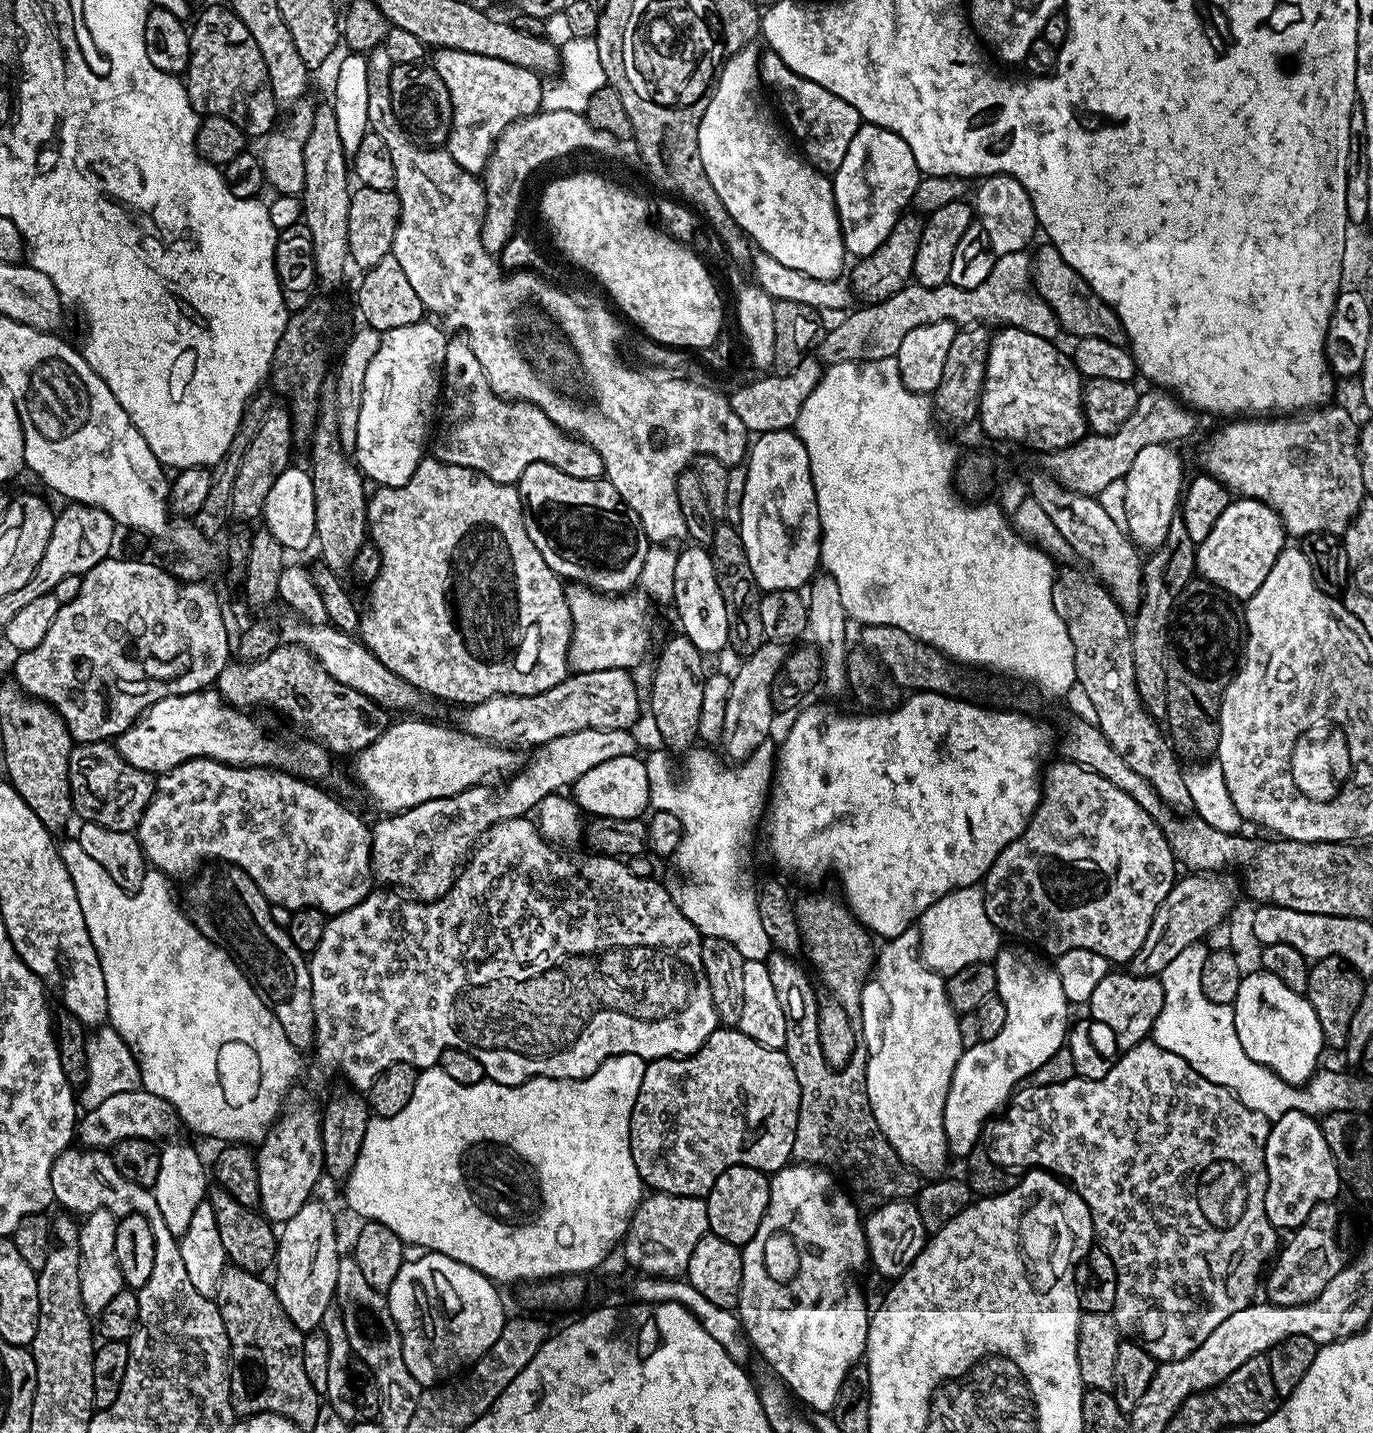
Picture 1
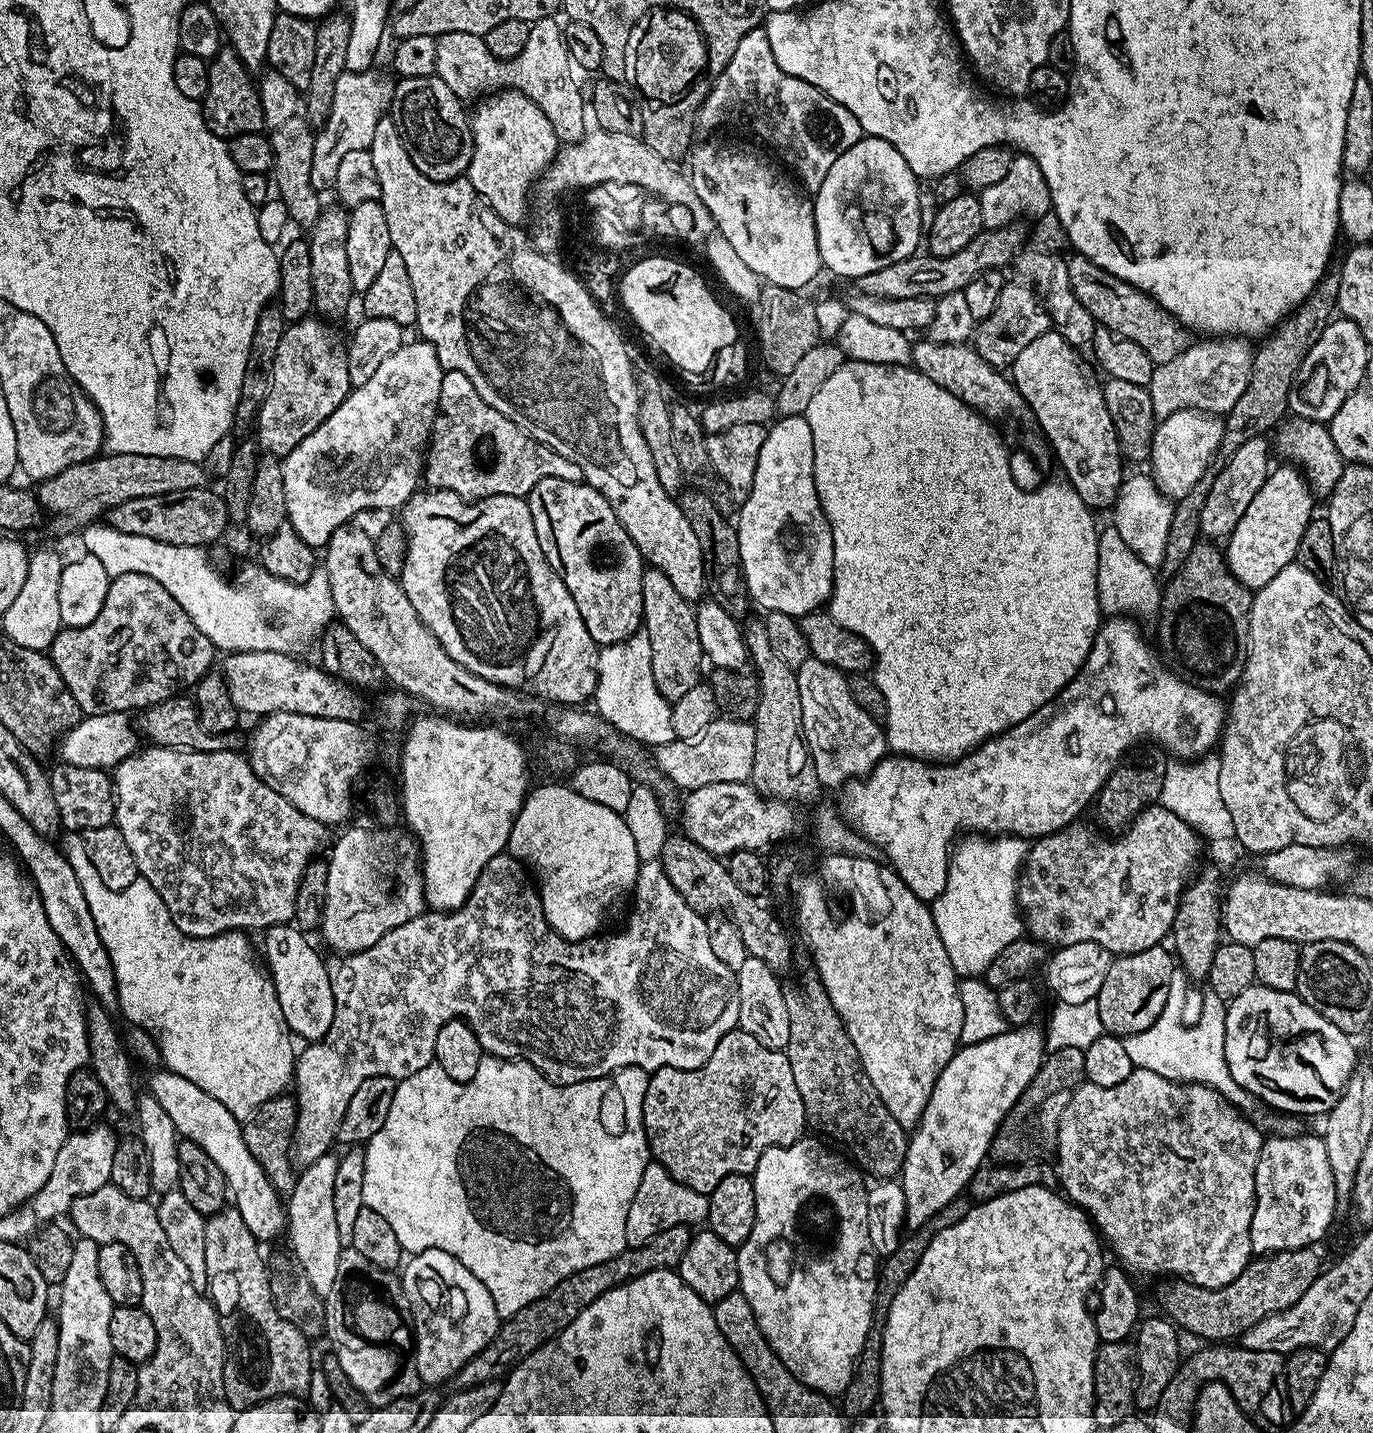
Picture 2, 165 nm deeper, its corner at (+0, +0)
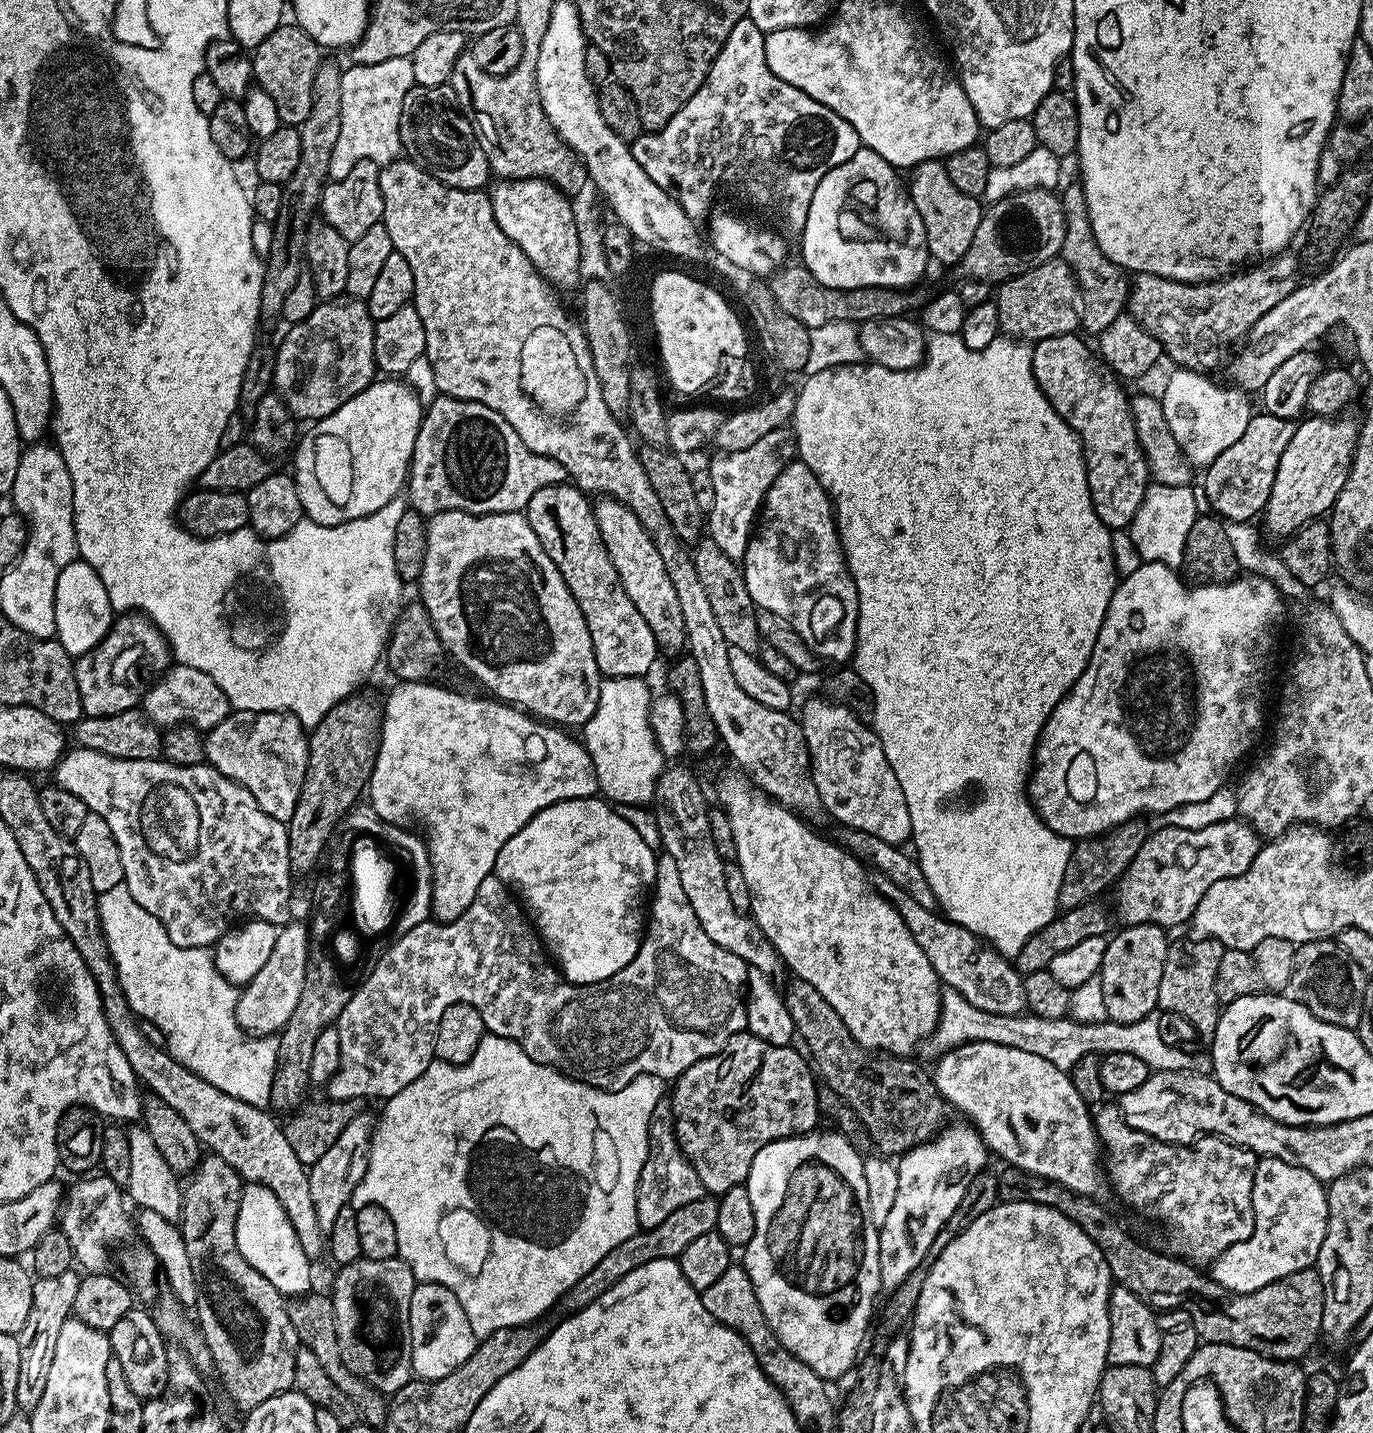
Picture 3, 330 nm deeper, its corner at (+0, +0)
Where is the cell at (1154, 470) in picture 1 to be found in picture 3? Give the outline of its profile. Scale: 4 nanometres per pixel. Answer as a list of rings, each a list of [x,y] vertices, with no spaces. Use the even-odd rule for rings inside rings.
[[[1182,367],[1172,371],[1176,372],[1169,374],[1164,393],[1159,397],[1166,414],[1166,423],[1170,426],[1170,434],[1177,439],[1178,446],[1182,446],[1182,454],[1188,463],[1200,470],[1207,469],[1214,458],[1222,454],[1222,450],[1234,446],[1234,442],[1246,434],[1246,426],[1254,415],[1252,404],[1248,401],[1251,399],[1235,386],[1223,388],[1215,384],[1210,377],[1203,376],[1203,371]]]

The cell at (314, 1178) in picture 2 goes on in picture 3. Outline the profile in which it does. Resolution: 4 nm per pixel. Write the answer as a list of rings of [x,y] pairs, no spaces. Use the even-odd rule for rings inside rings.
[[[367,1114],[354,1117],[346,1126],[346,1130],[338,1134],[334,1146],[330,1146],[330,1150],[326,1150],[326,1154],[322,1154],[322,1158],[318,1158],[318,1162],[308,1168],[314,1214],[318,1214],[318,1226],[322,1226],[325,1234],[334,1226],[334,1218],[338,1218],[339,1212],[352,1204],[354,1190],[366,1174],[368,1151],[372,1149],[373,1131],[373,1117],[370,1118]]]

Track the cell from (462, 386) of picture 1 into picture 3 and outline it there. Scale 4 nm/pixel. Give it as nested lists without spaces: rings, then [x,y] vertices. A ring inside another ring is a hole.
[[[440,394],[422,412],[412,464],[408,468],[406,500],[411,511],[419,512],[425,518],[453,510],[475,512],[478,516],[491,512],[524,512],[530,498],[534,498],[538,490],[565,483],[568,479],[569,474],[562,462],[534,454],[534,450],[530,450],[522,438],[518,438],[514,426],[510,426],[502,414],[490,410],[490,406]]]

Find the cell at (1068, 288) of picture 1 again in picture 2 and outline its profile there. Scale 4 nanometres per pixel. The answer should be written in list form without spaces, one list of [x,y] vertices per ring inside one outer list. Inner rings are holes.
[[[1072,254],[1067,257],[1067,261],[1070,286],[1078,302],[1082,302],[1086,310],[1090,310],[1099,327],[1110,330],[1122,338],[1130,338],[1130,342],[1142,346],[1153,365],[1170,362],[1170,358],[1178,358],[1178,354],[1188,349],[1189,329],[1179,324],[1174,316],[1155,300],[1151,300],[1142,289],[1135,288],[1133,284],[1127,284],[1125,280],[1102,270],[1102,266],[1094,266],[1094,262],[1090,262],[1090,258],[1085,256]]]

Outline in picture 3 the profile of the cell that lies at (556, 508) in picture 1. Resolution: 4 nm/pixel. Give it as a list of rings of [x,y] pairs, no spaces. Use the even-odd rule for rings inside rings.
[[[568,482],[546,486],[530,498],[526,515],[534,534],[538,534],[538,542],[542,542],[554,566],[558,566],[586,618],[601,677],[644,678],[656,660],[658,645],[650,626],[646,626],[646,618],[634,610],[634,602],[622,590],[614,562],[602,542],[593,505],[588,500],[585,493]]]

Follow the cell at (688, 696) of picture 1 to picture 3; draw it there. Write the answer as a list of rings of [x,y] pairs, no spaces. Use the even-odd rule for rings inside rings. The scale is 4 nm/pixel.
[[[600,498],[595,501],[594,511],[602,542],[614,562],[614,570],[622,582],[622,590],[634,602],[634,610],[646,618],[646,626],[654,634],[657,645],[668,652],[679,653],[685,647],[682,609],[678,604],[678,593],[666,572],[662,555],[652,541],[651,534],[643,528],[642,522],[620,500]]]

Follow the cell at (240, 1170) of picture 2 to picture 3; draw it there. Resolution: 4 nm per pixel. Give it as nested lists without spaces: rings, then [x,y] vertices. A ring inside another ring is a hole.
[[[251,1182],[244,1184],[242,1202],[238,1206],[236,1241],[242,1258],[246,1258],[246,1262],[250,1262],[250,1266],[254,1266],[254,1270],[258,1270],[258,1274],[286,1298],[299,1298],[313,1291],[313,1261],[306,1250],[302,1250],[282,1202],[278,1202],[274,1192],[266,1186]]]

